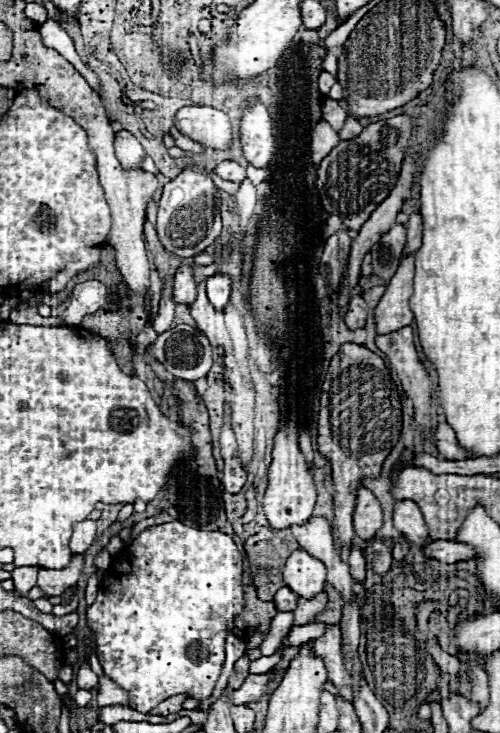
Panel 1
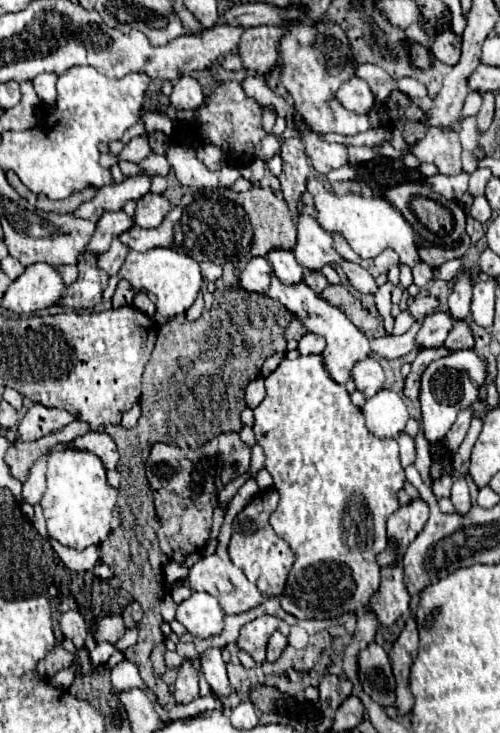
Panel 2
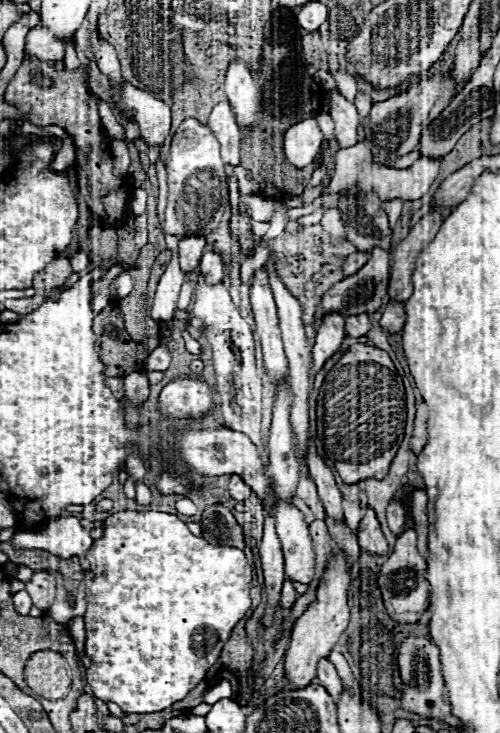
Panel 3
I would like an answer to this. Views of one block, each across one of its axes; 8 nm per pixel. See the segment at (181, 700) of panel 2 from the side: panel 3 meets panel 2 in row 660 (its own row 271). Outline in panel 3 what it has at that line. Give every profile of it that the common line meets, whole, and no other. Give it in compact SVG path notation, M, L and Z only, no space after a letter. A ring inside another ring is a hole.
M188 236L184 240L180 240L180 268L182 272L192 272L198 268L200 258L202 258L202 250L206 246L206 240L200 236Z

